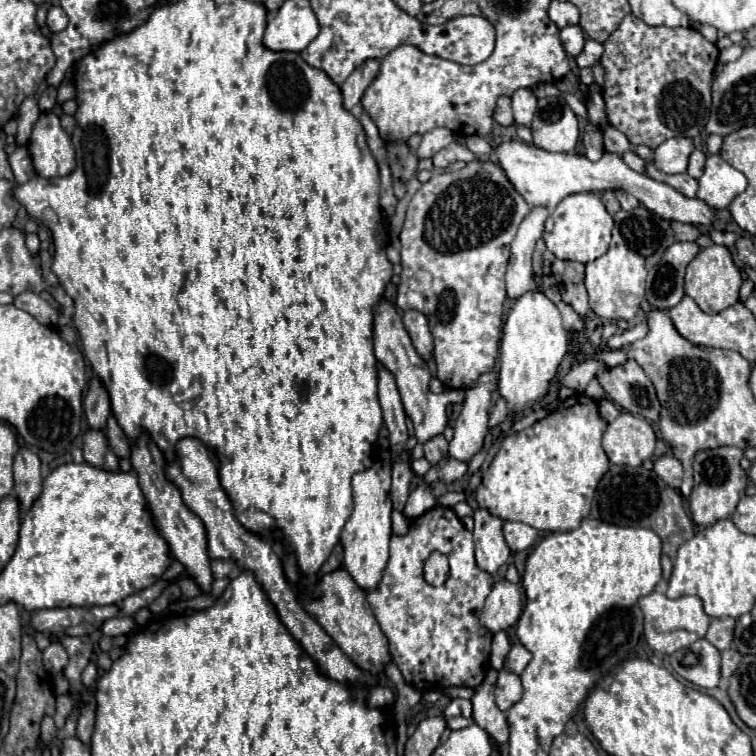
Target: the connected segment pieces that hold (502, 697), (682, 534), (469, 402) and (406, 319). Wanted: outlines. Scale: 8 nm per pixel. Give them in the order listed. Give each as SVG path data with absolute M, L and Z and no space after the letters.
M503 669L499 671L499 677L497 677L497 683L495 683L495 701L497 701L497 707L501 711L507 711L513 703L517 703L523 695L523 687L521 687L521 679L519 675Z
M611 465L609 471L599 481L591 517L599 517L601 521L613 525L635 525L647 527L659 533L663 541L663 553L673 561L677 549L683 541L689 541L693 533L693 523L683 507L681 495L669 487L657 473L647 471L643 467L625 467L625 465Z
M487 373L477 381L475 387L465 391L465 403L459 417L455 419L455 435L449 443L449 455L453 459L469 463L483 447L483 439L489 429L487 421L493 389L495 373Z
M409 309L409 311L403 313L403 325L405 325L407 333L411 335L411 341L413 341L415 349L417 349L417 353L423 359L431 357L433 337L431 337L431 331L429 331L429 325L427 325L427 317L421 311Z

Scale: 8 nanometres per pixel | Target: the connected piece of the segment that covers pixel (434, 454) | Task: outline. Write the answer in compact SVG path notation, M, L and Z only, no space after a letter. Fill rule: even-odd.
M435 435L427 443L423 443L423 449L425 449L425 459L431 465L435 465L443 457L447 457L447 439L443 435Z

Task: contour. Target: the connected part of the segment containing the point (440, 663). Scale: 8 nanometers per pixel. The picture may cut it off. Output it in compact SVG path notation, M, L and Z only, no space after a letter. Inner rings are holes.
M437 505L437 507L429 509L427 513L423 513L421 517L413 519L409 533L405 537L395 537L395 535L391 537L389 563L383 573L383 579L375 591L367 593L367 601L383 629L383 633L389 639L389 651L393 655L395 665L403 673L405 681L421 693L443 691L453 685L477 689L487 675L487 669L489 669L487 653L491 651L493 633L479 623L479 615L481 615L485 599L493 587L493 577L489 573L483 573L475 565L473 549L475 549L473 535L471 535L471 531L465 529L465 525L455 515L455 511L451 507ZM437 547L443 555L447 555L449 567L451 567L451 575L445 581L445 585L441 585L441 587L433 587L433 585L425 583L425 579L423 579L423 563L429 557L429 553L435 551Z

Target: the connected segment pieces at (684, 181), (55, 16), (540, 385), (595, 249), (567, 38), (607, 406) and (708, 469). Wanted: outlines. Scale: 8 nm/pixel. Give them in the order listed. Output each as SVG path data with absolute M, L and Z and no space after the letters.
M647 163L647 175L649 175L651 179L655 179L655 181L661 181L661 183L671 185L671 187L677 189L679 193L683 193L685 197L695 197L695 193L697 193L697 181L695 181L691 175L687 175L687 173L667 175L667 173L659 173L653 163Z
M51 7L49 9L49 15L47 15L47 27L57 33L57 31L63 31L67 27L67 15L63 13L61 7Z
M531 289L513 299L501 339L503 363L499 355L499 393L505 397L509 411L531 407L547 393L547 385L567 353L567 345L569 337L563 327L561 313L545 293Z
M573 193L567 195L547 219L543 241L557 259L589 263L608 251L611 229L613 229L613 217L607 213L597 193Z
M569 25L569 27L561 29L561 43L569 55L577 57L585 45L583 29L579 25Z
M601 399L601 401L599 401L599 415L601 415L603 421L611 423L611 421L619 415L619 409L615 407L613 401L609 401L609 399Z
M731 445L699 451L695 455L693 459L695 485L689 497L689 511L697 525L713 525L715 521L729 517L735 511L735 505L739 503L739 499L745 497L747 473L739 465L741 457L743 457L743 449L731 447Z

